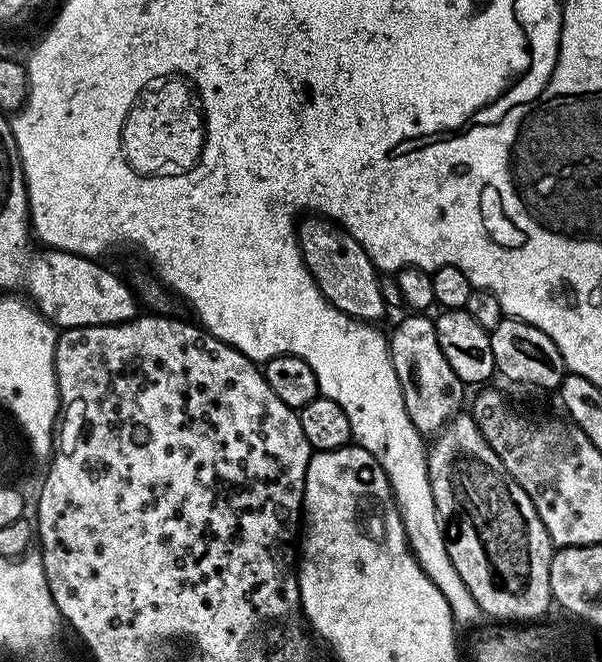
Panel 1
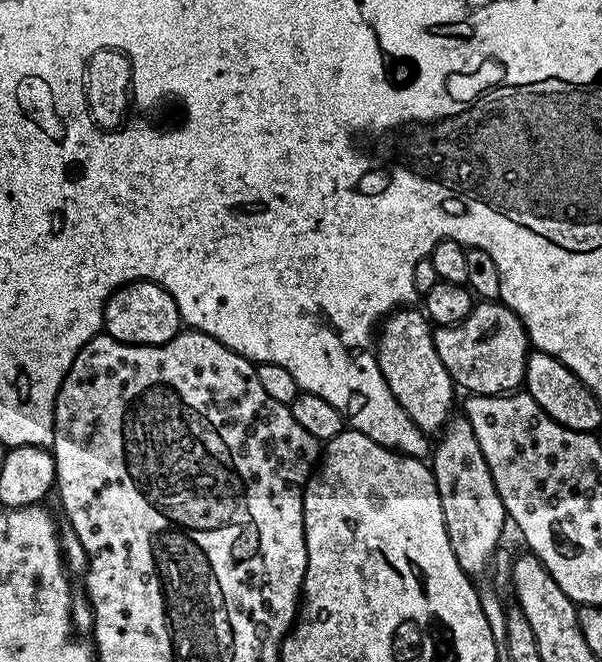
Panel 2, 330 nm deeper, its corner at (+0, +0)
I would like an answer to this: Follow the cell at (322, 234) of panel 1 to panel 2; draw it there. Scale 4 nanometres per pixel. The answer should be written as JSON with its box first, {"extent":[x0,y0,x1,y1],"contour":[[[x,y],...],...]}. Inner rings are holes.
{"extent":[374,306,454,434],"contour":[[[405,306],[383,317],[374,351],[382,378],[386,386],[390,386],[390,394],[394,394],[404,413],[419,426],[421,432],[436,434],[453,415],[454,385],[446,366],[442,366],[442,358],[438,358],[438,350],[434,350],[433,325],[423,311],[415,312],[414,309]]]}

